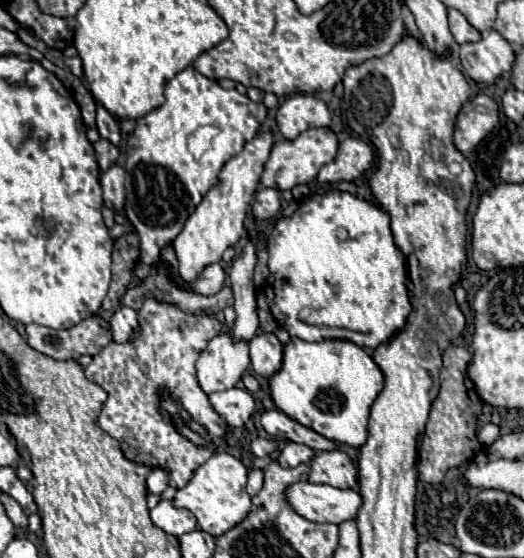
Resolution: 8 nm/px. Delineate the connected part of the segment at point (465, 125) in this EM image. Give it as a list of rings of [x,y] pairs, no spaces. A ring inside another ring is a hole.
[[[476,95],[462,105],[454,127],[454,145],[460,153],[470,153],[498,123],[498,105],[488,95]]]

